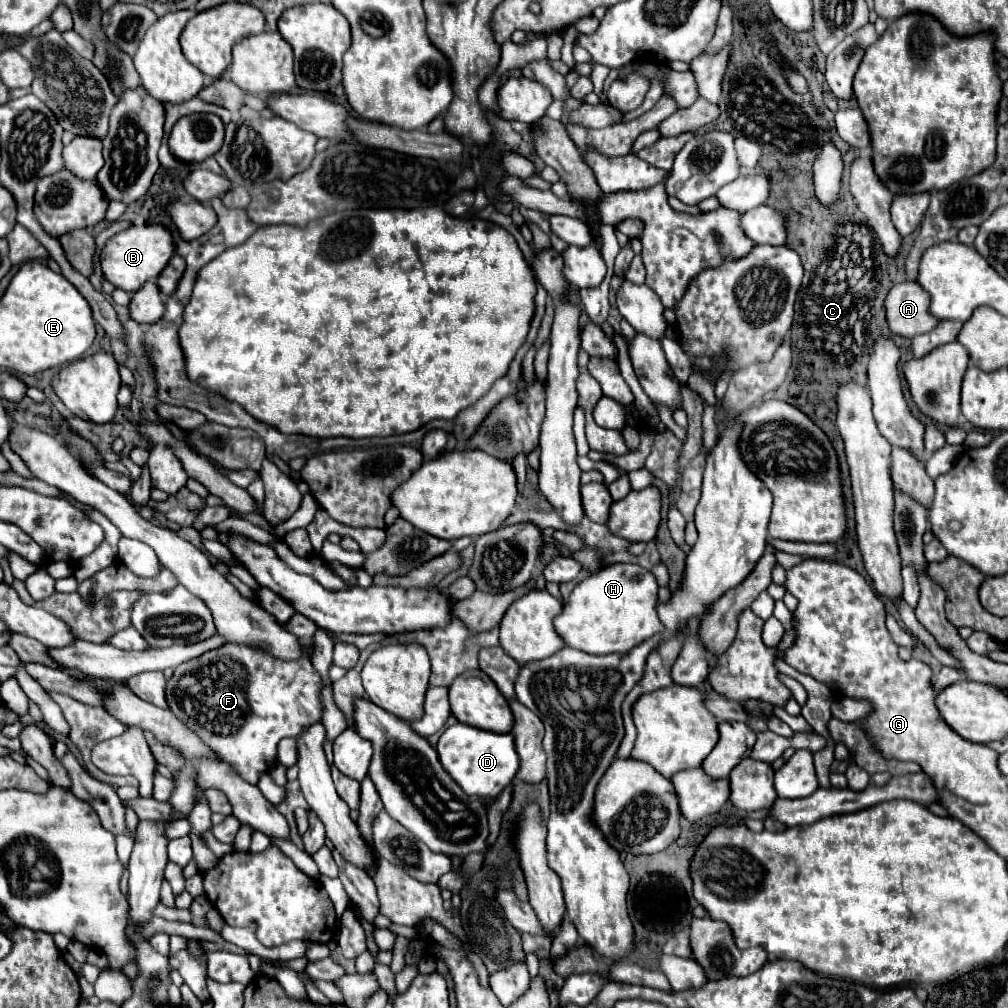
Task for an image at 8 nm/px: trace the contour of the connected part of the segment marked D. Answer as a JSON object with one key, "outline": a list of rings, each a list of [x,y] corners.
{"outline":[[[459,722],[441,734],[437,742],[437,754],[445,772],[463,788],[463,792],[479,798],[497,798],[499,792],[511,784],[519,768],[511,732],[495,734]]]}

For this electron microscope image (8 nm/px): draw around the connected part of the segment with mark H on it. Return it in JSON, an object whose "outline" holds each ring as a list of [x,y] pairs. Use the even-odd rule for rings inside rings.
{"outline":[[[639,564],[605,566],[575,586],[563,612],[555,618],[555,630],[567,646],[587,654],[629,654],[633,646],[665,630],[657,618],[657,590],[653,572]]]}

